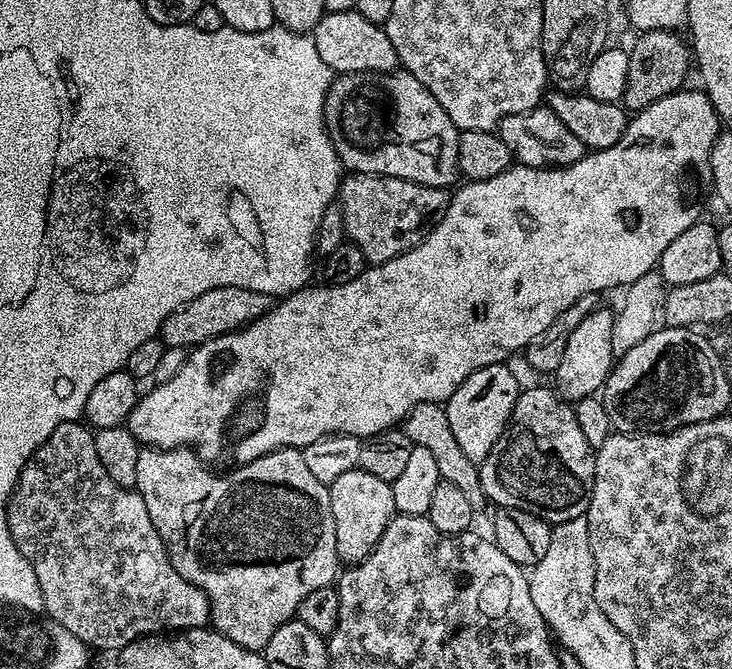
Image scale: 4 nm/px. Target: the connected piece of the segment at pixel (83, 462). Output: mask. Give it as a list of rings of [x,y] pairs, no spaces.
[[[71,420],[65,424],[56,425],[54,434],[50,434],[50,438],[46,438],[46,442],[42,442],[42,446],[38,446],[36,453],[28,459],[26,466],[20,472],[16,489],[12,491],[12,497],[8,500],[8,529],[22,558],[26,558],[26,562],[30,562],[30,566],[34,570],[34,578],[38,578],[47,619],[66,626],[66,630],[70,630],[70,634],[74,634],[74,638],[83,640],[89,649],[113,648],[113,650],[119,650],[130,642],[140,639],[141,636],[151,636],[163,632],[172,634],[177,630],[202,628],[209,623],[210,609],[206,594],[198,586],[186,582],[186,578],[182,578],[182,574],[178,574],[178,570],[170,562],[166,546],[162,542],[158,530],[154,530],[154,522],[150,522],[150,513],[146,510],[146,502],[142,502],[140,493],[135,488],[118,486],[118,482],[114,482],[114,478],[110,478],[110,474],[106,474],[106,466],[102,466],[102,461],[98,459],[98,450],[94,450],[93,429],[83,423]]]

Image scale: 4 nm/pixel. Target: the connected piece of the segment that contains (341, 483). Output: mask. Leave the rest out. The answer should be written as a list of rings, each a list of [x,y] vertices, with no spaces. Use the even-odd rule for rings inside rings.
[[[355,468],[334,478],[334,482],[328,485],[328,493],[336,523],[336,549],[340,563],[344,566],[360,564],[374,546],[378,546],[382,534],[386,534],[386,526],[397,515],[392,485],[375,474],[366,474],[366,470]]]

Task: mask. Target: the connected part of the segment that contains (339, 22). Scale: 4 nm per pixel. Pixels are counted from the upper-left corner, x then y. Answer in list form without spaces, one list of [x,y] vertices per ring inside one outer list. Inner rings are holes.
[[[355,9],[325,13],[310,35],[322,62],[330,66],[333,73],[392,72],[399,65],[397,51],[387,31],[381,25],[363,18]]]

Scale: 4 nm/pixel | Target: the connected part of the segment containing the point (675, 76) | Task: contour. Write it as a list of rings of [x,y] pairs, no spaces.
[[[654,30],[639,33],[635,37],[636,45],[628,52],[629,74],[622,99],[623,107],[629,113],[638,113],[646,106],[658,102],[658,98],[666,98],[685,87],[684,79],[687,78],[688,71],[693,71],[694,57],[689,41],[680,35],[679,31]]]

